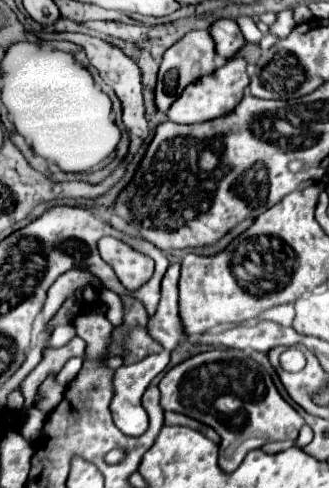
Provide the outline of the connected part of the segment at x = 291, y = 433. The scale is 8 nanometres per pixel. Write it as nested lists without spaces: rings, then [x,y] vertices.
[[[206,351],[172,367],[160,381],[164,411],[176,411],[210,425],[220,435],[220,467],[234,471],[252,449],[270,441],[296,441],[304,419],[282,399],[268,371],[244,351]]]

